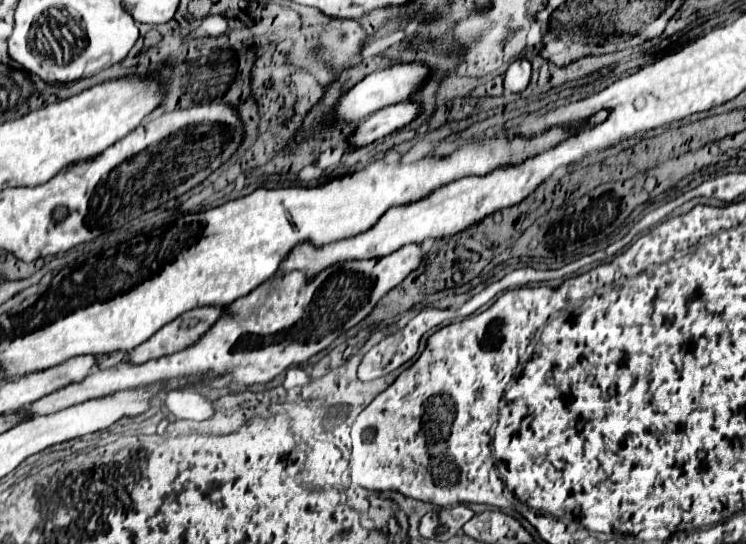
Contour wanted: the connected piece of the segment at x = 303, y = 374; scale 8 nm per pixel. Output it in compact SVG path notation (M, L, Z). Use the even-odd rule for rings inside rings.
M293 366L293 368L287 370L287 378L285 378L283 386L285 386L285 388L307 386L311 380L313 380L313 378L311 378L311 374L309 374L305 368L301 368L301 366Z

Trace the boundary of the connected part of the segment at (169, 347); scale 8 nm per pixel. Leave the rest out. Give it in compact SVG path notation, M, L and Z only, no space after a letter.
M203 306L203 308L189 310L187 314L181 314L175 322L163 326L159 334L153 334L151 342L143 342L143 346L137 346L131 352L129 360L141 364L151 358L161 358L187 348L189 344L197 342L215 324L221 312L223 312L221 308Z

